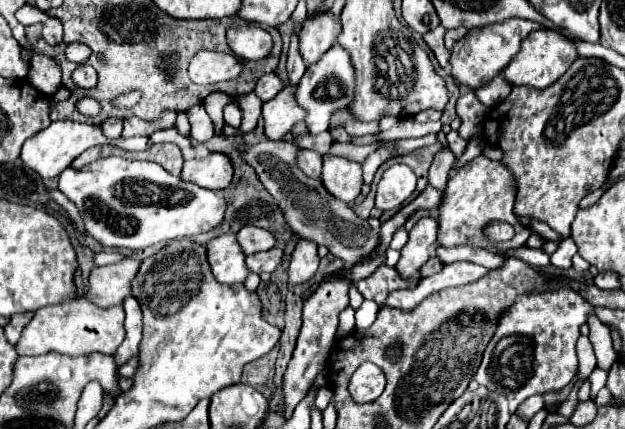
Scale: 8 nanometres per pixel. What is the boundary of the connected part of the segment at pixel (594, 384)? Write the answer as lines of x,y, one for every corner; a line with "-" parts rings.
597,367
597,369
589,375
589,383
591,383
591,401
595,401
599,389
603,389
605,383
607,383
607,371
603,371
603,369

